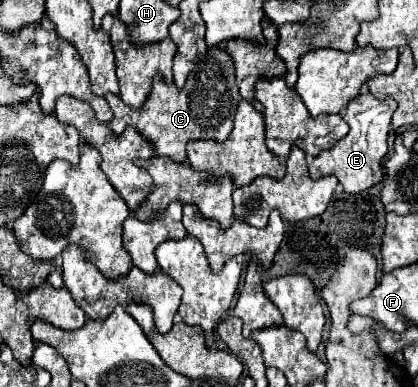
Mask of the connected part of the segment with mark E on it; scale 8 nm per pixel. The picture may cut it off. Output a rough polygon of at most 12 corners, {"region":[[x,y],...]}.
{"region":[[396,101],[348,103],[350,131],[320,153],[312,178],[356,195],[382,181]]}

